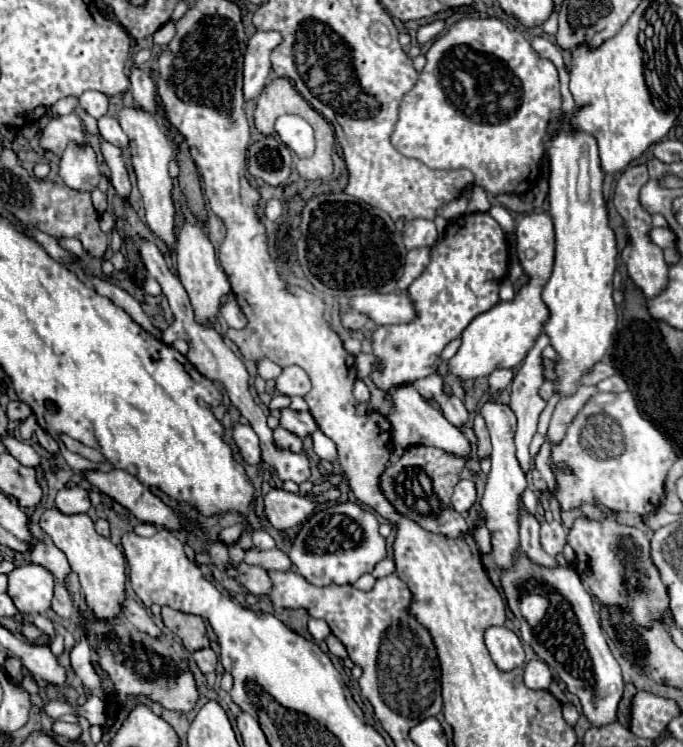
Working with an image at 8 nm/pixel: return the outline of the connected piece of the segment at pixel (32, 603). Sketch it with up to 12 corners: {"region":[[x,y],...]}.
{"region":[[37,564],[9,574],[7,594],[21,614],[51,606],[55,578]]}

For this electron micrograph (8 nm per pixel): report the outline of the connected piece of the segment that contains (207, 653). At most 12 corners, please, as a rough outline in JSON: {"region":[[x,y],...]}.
{"region":[[211,648],[193,652],[203,674],[213,672],[217,654]]}

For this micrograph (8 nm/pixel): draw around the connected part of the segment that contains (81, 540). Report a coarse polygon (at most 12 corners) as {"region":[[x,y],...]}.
{"region":[[41,514],[87,606],[115,618],[125,556],[87,514]]}

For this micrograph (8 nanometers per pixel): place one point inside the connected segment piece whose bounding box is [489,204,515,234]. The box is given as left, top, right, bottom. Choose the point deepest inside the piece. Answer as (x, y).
(501, 214)

